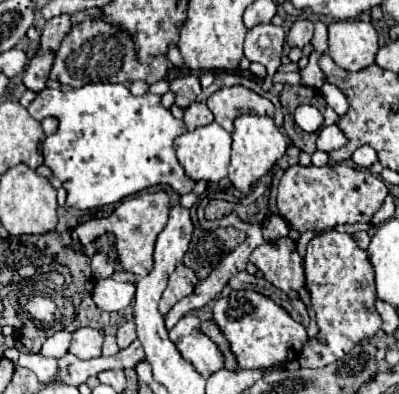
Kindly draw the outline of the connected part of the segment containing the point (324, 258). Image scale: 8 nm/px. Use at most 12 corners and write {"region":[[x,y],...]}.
{"region":[[353,235],[307,245],[319,325],[301,367],[325,367],[381,329],[375,273]]}

